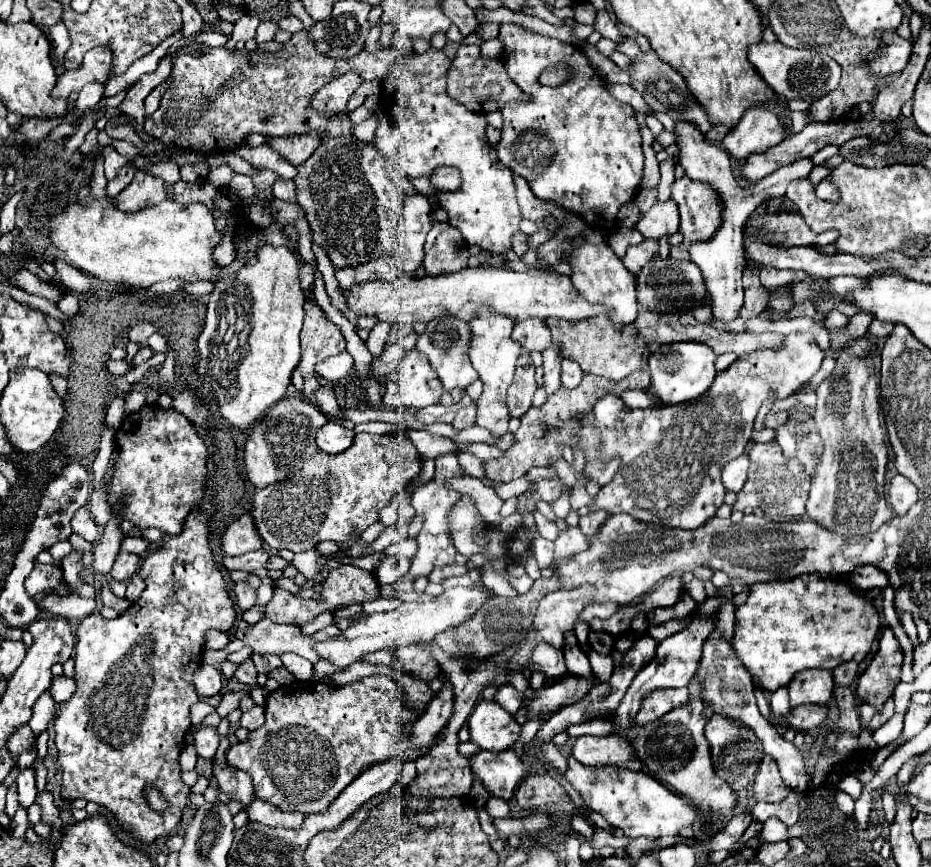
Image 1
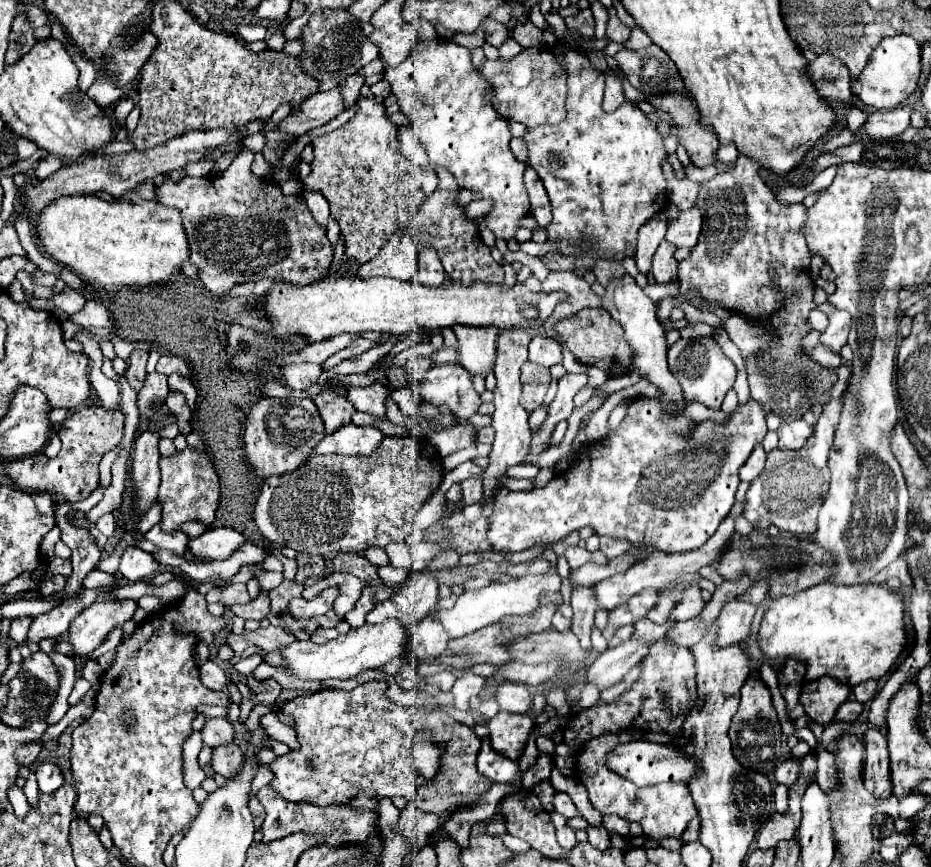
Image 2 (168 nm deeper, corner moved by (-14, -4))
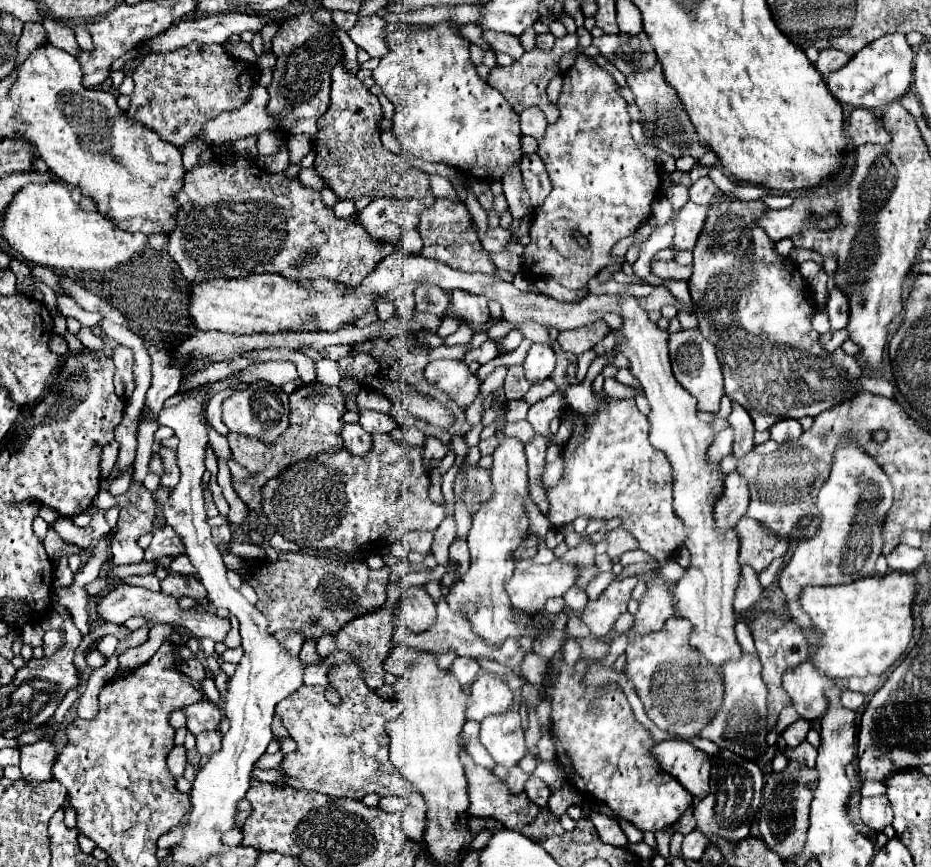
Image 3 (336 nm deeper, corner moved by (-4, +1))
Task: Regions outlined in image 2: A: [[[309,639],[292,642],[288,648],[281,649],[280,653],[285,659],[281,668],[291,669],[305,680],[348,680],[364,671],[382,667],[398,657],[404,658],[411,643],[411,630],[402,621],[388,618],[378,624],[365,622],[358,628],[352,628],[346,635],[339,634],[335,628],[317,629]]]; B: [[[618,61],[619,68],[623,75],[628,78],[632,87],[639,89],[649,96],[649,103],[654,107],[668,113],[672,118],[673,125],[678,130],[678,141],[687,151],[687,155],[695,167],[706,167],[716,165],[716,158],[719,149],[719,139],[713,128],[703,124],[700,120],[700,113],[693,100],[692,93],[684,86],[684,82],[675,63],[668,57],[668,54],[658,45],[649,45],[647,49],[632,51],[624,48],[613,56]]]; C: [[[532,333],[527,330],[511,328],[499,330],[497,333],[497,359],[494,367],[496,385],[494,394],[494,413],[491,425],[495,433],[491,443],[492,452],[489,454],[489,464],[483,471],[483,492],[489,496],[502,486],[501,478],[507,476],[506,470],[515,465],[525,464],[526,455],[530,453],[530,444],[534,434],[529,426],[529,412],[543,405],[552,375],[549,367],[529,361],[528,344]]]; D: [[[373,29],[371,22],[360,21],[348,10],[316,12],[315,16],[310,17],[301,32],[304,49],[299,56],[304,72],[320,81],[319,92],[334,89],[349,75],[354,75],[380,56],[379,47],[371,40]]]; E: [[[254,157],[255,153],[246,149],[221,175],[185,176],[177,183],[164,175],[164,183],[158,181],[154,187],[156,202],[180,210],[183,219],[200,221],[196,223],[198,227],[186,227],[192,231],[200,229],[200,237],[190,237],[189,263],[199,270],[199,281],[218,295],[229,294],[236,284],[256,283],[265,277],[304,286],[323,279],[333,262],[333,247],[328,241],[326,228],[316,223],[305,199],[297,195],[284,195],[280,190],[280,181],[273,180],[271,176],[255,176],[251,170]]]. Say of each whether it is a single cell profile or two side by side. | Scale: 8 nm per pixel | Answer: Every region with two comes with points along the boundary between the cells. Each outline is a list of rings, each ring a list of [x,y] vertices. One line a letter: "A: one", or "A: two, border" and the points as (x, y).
A: two, border (339, 635), (322, 643), (310, 640)
B: two, border (649, 96), (678, 93), (692, 100)
C: two, border (528, 359), (520, 369), (520, 403), (528, 412)
D: one
E: one

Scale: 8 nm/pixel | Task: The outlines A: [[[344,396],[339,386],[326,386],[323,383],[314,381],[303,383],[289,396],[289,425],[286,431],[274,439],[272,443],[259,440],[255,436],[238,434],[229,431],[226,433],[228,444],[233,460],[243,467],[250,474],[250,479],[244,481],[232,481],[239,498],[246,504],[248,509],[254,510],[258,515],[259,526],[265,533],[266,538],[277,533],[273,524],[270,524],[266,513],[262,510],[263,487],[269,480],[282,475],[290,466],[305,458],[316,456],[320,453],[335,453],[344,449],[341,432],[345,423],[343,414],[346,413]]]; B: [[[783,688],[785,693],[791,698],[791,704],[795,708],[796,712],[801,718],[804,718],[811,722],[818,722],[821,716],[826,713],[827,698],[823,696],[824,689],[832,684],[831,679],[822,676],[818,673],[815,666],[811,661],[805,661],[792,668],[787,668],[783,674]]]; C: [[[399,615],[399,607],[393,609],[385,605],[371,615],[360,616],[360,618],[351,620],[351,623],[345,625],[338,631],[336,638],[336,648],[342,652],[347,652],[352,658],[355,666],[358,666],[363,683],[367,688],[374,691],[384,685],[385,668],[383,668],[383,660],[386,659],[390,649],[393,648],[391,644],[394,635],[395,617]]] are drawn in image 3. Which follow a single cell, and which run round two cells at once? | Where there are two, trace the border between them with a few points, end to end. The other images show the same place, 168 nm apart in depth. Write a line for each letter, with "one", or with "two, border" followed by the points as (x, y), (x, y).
A: one
B: one
C: one

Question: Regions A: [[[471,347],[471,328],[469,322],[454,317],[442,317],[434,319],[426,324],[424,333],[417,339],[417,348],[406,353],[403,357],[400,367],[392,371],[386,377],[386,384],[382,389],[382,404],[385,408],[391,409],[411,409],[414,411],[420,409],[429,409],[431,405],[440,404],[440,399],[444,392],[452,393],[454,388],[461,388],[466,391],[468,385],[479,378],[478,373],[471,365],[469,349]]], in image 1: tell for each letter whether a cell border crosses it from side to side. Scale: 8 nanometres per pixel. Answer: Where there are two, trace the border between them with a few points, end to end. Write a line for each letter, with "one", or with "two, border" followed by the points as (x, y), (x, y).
A: two, border (416, 349), (426, 355), (445, 391)

